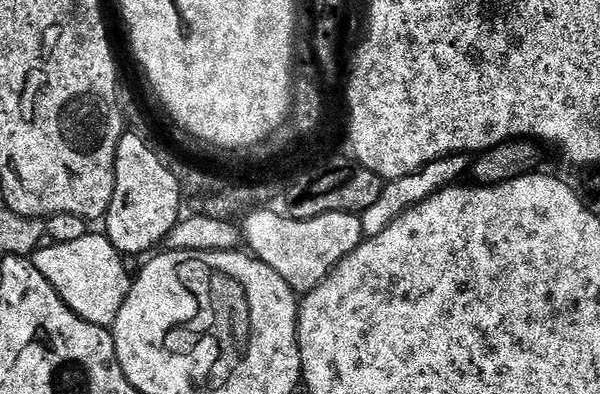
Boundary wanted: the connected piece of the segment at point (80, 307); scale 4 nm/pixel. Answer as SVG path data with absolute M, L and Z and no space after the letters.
M87 233L80 239L74 239L74 241L53 242L47 244L47 246L41 246L33 252L30 259L32 267L47 279L49 284L54 287L56 293L59 294L60 299L66 302L80 318L86 319L87 322L95 325L110 327L116 319L122 302L124 302L124 294L126 292L126 279L124 281L121 273L124 269L121 254L115 250L105 234L102 233L98 233L98 235Z

